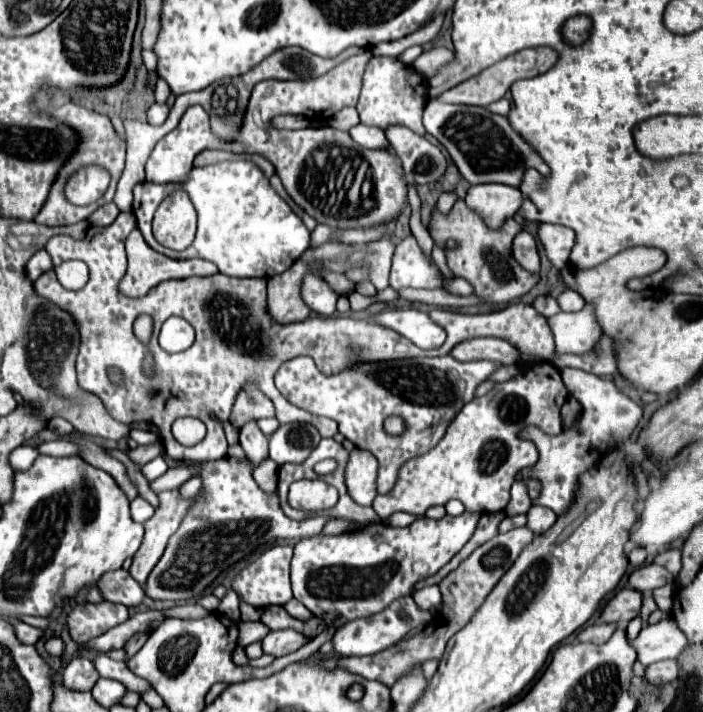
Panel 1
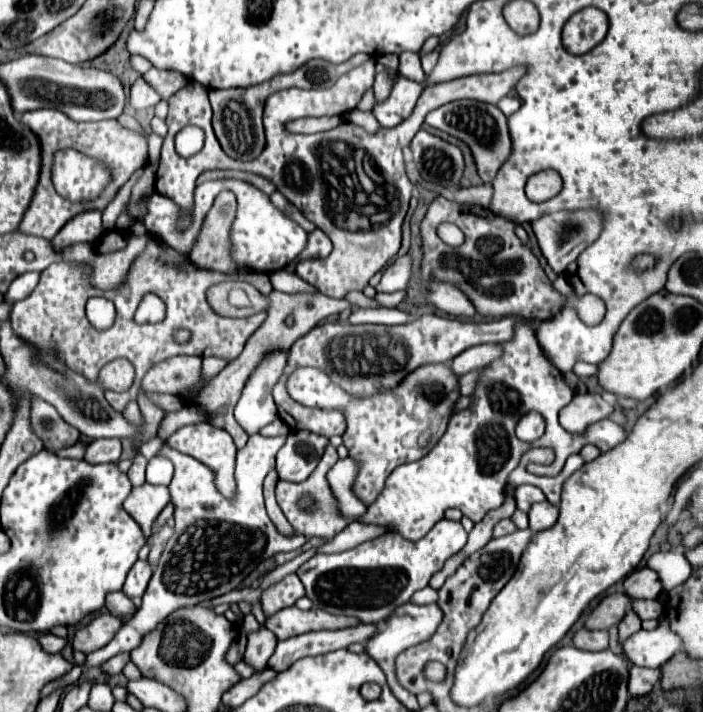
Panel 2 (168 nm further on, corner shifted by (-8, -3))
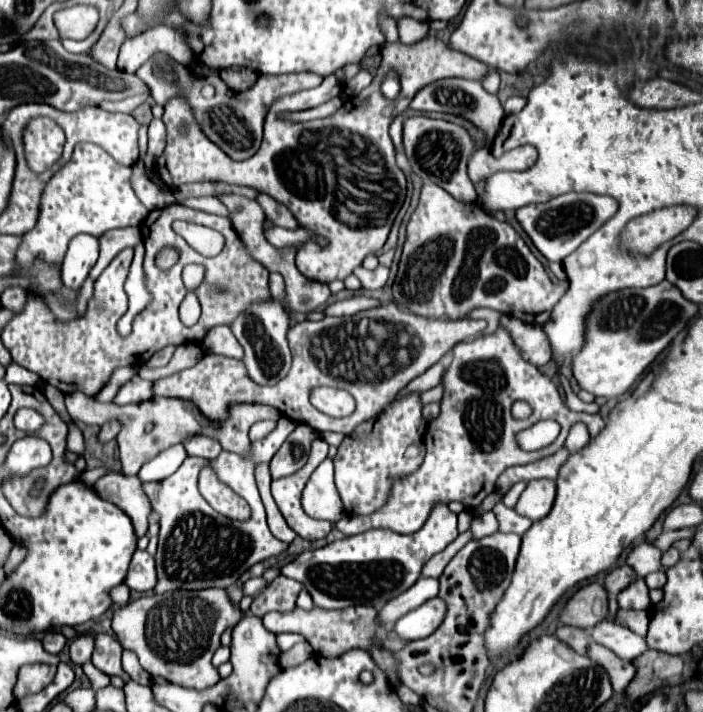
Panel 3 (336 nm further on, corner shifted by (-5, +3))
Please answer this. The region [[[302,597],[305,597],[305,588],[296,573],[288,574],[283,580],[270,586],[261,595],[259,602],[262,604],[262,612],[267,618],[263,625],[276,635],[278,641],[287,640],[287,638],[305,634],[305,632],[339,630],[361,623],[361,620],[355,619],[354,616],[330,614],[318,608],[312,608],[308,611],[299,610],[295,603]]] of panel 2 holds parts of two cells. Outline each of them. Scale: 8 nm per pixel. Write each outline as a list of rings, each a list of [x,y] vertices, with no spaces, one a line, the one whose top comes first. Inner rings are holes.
[[[292,573],[266,589],[259,602],[262,604],[264,616],[268,619],[279,610],[295,605],[302,597],[305,597],[305,588],[297,574]]]
[[[292,605],[269,616],[263,625],[276,635],[278,641],[282,641],[305,632],[339,630],[360,623],[361,620],[354,616],[330,614],[318,608],[303,611]]]

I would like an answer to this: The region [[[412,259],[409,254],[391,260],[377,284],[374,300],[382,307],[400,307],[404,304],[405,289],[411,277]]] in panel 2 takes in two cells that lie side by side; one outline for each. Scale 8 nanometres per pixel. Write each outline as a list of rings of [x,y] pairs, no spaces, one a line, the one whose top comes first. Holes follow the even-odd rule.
[[[409,254],[391,260],[377,284],[377,293],[405,291],[411,277],[412,259]]]
[[[398,291],[396,293],[376,293],[371,300],[374,300],[382,307],[400,307],[404,304],[406,296],[405,291]]]

